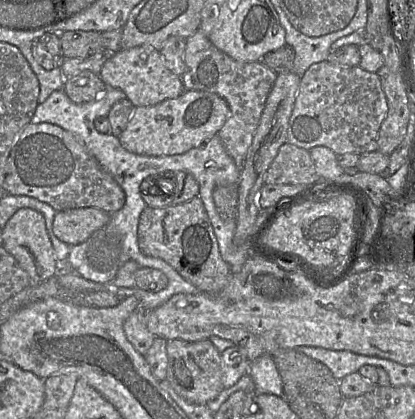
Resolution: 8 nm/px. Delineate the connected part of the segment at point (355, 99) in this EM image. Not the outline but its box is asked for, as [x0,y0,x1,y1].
[287,61,387,155]

